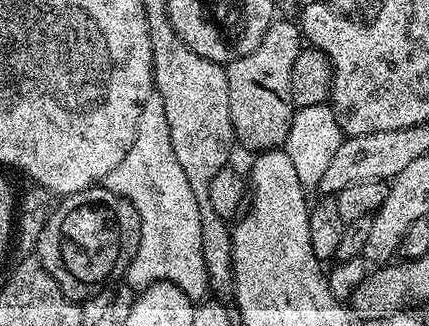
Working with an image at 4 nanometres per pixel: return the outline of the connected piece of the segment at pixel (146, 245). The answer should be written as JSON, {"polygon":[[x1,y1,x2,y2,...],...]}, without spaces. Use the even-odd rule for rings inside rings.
{"polygon":[[158,97,147,99,137,121,137,137,121,165,113,169,103,178,102,186,108,187,113,193,128,199,137,209,141,221,141,241,137,245,137,253,125,272,125,282,130,287,142,289,154,283,172,283,183,290,193,301,208,298,209,284,205,257,201,249,201,213,197,205,197,197,193,197,193,189,189,189,189,180,181,165,177,165,177,157,173,153,173,141,169,141,169,120,165,117,165,105]]}

